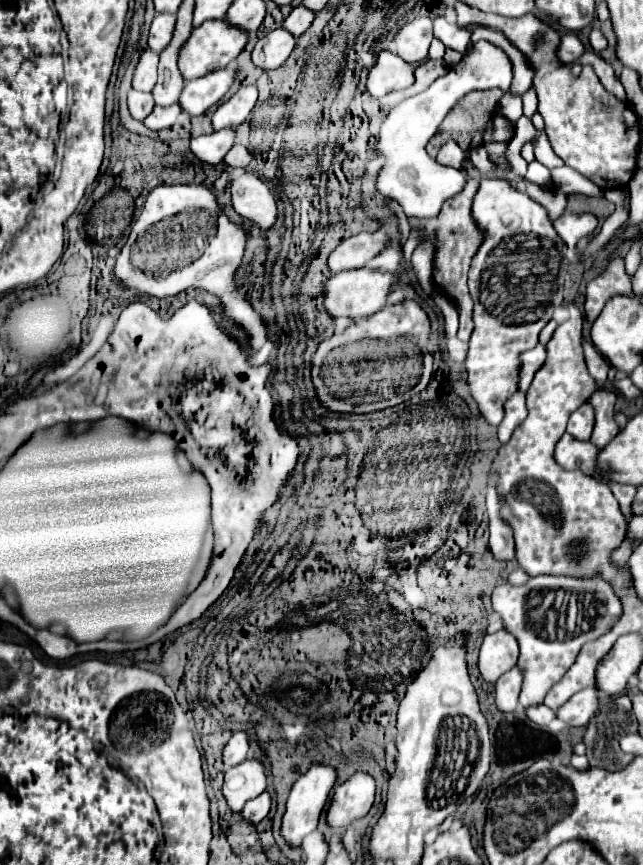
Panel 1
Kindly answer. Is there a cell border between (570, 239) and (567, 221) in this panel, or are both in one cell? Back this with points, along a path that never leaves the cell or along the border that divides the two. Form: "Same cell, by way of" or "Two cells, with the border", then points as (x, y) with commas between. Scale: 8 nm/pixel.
Same cell, by way of (568, 230)

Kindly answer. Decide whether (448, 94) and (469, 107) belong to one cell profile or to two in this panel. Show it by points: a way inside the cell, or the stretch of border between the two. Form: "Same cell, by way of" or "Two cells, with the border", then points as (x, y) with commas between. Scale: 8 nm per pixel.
Two cells, with the border (436, 133), (441, 128), (445, 119), (450, 116), (451, 111), (467, 95), (477, 91), (490, 91), (496, 88), (501, 88), (506, 92)

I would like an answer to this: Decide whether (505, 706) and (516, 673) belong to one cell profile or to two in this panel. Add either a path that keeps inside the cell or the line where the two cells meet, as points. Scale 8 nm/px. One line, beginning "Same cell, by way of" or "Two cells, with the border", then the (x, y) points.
Same cell, by way of (505, 690)

